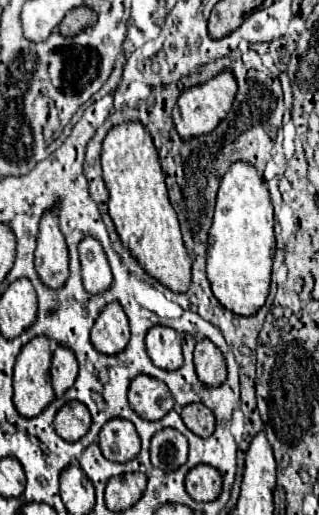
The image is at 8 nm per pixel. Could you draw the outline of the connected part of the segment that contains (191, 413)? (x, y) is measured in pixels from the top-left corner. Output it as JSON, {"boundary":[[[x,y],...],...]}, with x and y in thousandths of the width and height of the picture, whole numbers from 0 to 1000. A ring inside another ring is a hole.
{"boundary":[[[636,783],[580,786],[567,810],[586,833],[624,849],[661,849],[661,841],[674,837],[674,806]]]}

